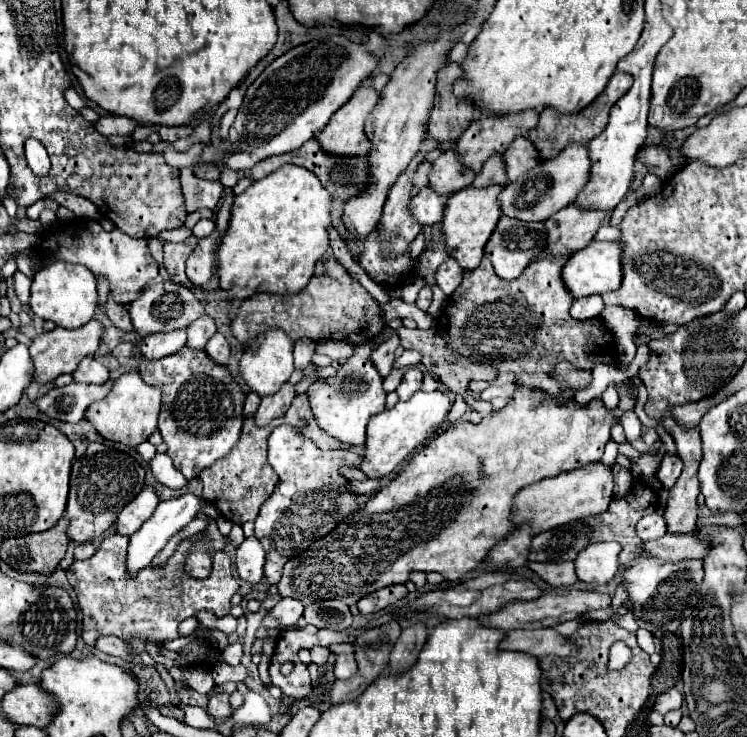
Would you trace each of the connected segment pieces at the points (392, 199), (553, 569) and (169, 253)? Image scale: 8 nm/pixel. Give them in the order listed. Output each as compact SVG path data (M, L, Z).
M425 138L417 156L411 160L407 170L403 170L403 174L399 174L397 182L389 190L387 202L383 206L383 216L381 216L381 222L383 222L381 240L383 240L383 248L391 254L399 254L399 252L407 250L407 246L413 242L413 238L421 230L421 226L415 222L415 218L411 218L411 208L409 208L411 190L413 190L413 174L415 174L417 166L423 162L423 158L437 146L439 146L439 142L435 142L433 138Z
M529 562L529 568L535 570L545 582L553 586L571 586L577 582L575 564L573 562L559 562L559 564L539 564Z
M189 236L187 240L183 240L179 244L165 242L165 260L163 260L163 266L165 266L171 282L177 282L177 284L183 284L183 286L189 284L189 278L185 274L185 260L194 250L195 244L197 244L195 236Z

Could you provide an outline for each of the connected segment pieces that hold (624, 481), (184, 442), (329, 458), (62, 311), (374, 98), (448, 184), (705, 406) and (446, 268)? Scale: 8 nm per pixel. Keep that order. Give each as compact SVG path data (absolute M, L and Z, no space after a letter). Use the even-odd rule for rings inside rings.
M615 464L615 498L621 498L631 488L631 472L619 464Z
M141 340L133 344L133 360L139 366L139 374L147 384L159 386L163 392L163 404L161 404L161 414L159 414L159 432L163 436L163 442L167 444L167 454L171 456L175 468L185 476L185 478L195 478L203 468L211 466L215 460L227 456L231 448L237 444L241 426L243 426L243 404L245 404L245 392L241 386L233 380L229 366L213 362L205 350L195 350L185 346L177 354L171 354L167 358L157 358L149 360L143 358L141 350Z
M279 426L269 436L269 464L279 474L279 486L275 486L271 498L261 506L255 520L255 536L261 540L267 562L265 574L271 584L279 582L279 574L287 560L301 554L315 538L323 538L339 526L343 520L355 514L361 504L359 496L349 492L349 480L341 474L341 468L359 468L363 456L353 450L321 452L315 444L305 440L295 428Z
M61 260L53 262L35 274L31 284L29 306L43 320L51 320L63 328L79 328L87 324L97 310L95 276L81 264L67 264Z
M361 86L353 98L337 110L337 114L319 132L317 140L321 148L331 154L365 156L371 150L371 142L363 130L367 114L377 106L381 94L371 86Z
M447 150L441 158L433 162L433 170L429 176L429 184L439 194L451 194L461 188L471 186L475 180L475 172L469 166L463 166L453 150Z
M705 398L705 400L701 400L701 402L691 402L691 404L687 404L687 406L675 408L675 410L673 410L673 416L675 416L675 420L677 420L679 424L683 424L683 426L687 426L687 428L693 428L693 426L697 426L697 424L701 422L701 418L705 416L705 412L707 412L711 406L715 406L713 398Z
M449 258L447 262L443 262L443 264L437 268L435 280L437 280L437 286L449 296L449 294L461 284L463 274L465 274L465 272L461 270L461 266L459 266L453 258Z

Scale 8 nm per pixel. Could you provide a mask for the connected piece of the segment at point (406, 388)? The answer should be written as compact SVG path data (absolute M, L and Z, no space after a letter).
M417 366L407 368L405 374L403 374L403 378L401 378L401 384L395 390L399 394L399 400L407 400L411 396L411 392L420 390L421 382L423 382L423 372Z

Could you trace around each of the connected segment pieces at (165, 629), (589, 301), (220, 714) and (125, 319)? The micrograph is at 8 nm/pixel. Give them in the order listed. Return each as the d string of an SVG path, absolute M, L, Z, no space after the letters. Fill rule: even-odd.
M199 532L199 534L193 534L193 536L187 536L183 538L175 552L167 558L165 564L161 566L147 566L143 570L139 570L139 574L135 576L129 576L127 574L127 546L129 546L129 538L127 536L119 536L119 534L109 534L101 540L97 552L87 558L87 560L75 560L69 568L67 568L67 580L71 582L71 586L75 588L77 592L77 602L79 602L79 608L83 612L83 640L87 644L95 644L97 636L99 634L113 634L113 636L119 636L121 640L125 642L131 642L133 638L139 638L145 646L145 650L149 646L155 646L157 650L165 648L171 640L179 638L179 624L189 618L189 616L195 616L199 610L209 610L213 612L217 618L229 614L231 610L231 596L235 592L239 592L239 582L233 574L233 568L231 568L231 560L229 556L223 552L223 550L217 550L211 554L211 560L213 560L213 568L211 568L211 574L207 578L193 578L187 568L185 568L185 560L191 552L193 546L197 546L199 542L205 540L205 532Z
M583 296L573 300L571 316L577 320L589 320L589 318L597 318L603 308L605 308L605 302L601 296Z
M219 692L219 694L211 694L209 696L209 704L207 704L207 712L209 716L213 718L219 718L219 720L225 720L225 718L231 718L231 702L229 702L231 694L227 692Z
M109 292L107 302L105 302L105 314L109 316L109 320L111 320L117 328L121 328L121 330L125 330L125 332L133 330L133 326L131 326L131 318L129 318L127 308L125 308L123 304L115 302L115 298L113 298L113 294L111 294L111 292Z

